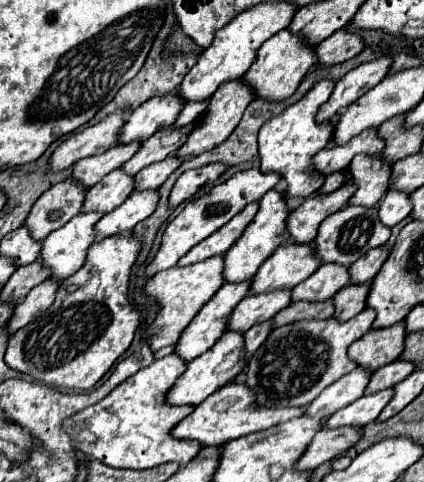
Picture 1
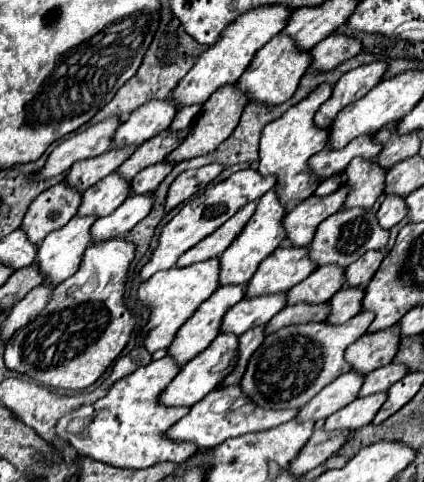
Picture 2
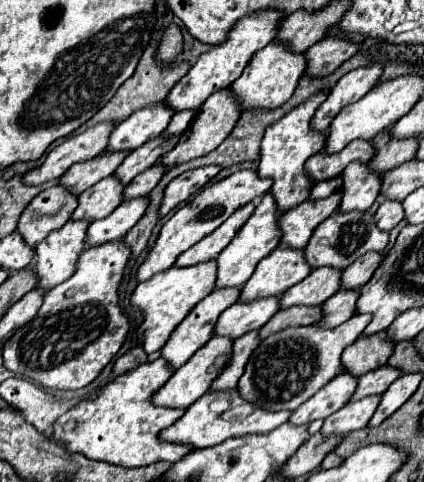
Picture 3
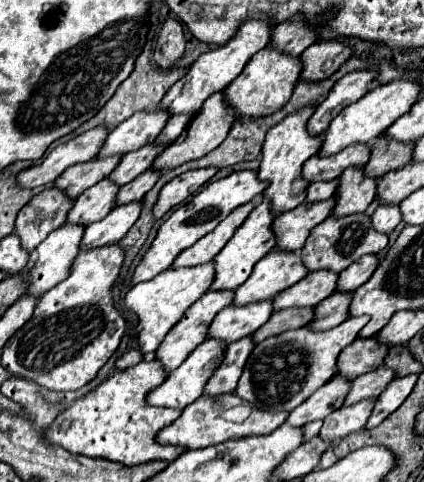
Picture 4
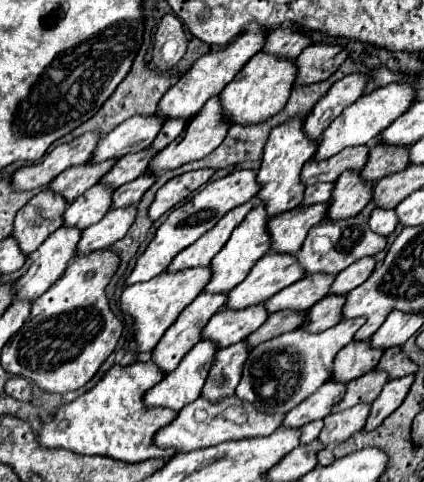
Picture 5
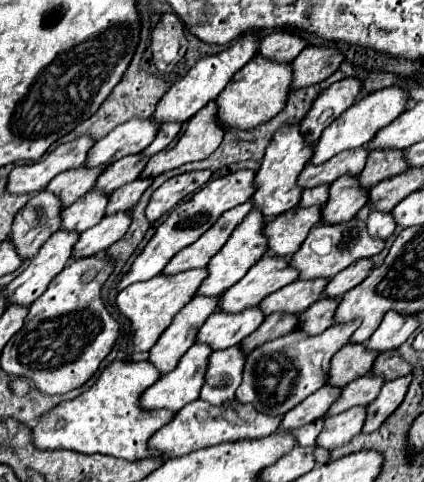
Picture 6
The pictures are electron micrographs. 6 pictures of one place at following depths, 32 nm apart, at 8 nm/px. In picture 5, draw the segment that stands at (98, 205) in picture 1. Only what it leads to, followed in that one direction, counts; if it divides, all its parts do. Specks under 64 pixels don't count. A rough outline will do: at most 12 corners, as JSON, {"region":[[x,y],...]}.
{"region":[[98,182],[68,206],[64,224],[84,230],[112,206]]}

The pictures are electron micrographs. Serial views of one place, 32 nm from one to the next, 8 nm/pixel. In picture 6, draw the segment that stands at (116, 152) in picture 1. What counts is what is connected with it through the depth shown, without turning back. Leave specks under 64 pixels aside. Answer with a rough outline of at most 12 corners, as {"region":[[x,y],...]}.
{"region":[[108,164],[66,170],[46,190],[70,206],[96,184]]}

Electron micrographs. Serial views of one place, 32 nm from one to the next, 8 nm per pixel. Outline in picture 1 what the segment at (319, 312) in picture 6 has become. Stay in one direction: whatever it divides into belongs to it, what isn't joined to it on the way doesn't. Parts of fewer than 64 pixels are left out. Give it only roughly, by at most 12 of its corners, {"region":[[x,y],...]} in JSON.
{"region":[[348,284],[336,292],[338,320],[366,308],[370,284]]}

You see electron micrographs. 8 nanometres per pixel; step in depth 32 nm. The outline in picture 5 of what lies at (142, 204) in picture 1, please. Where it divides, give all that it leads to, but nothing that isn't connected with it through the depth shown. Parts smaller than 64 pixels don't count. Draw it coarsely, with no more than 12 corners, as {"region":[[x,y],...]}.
{"region":[[136,204],[110,210],[88,226],[78,252],[112,246],[136,220]]}

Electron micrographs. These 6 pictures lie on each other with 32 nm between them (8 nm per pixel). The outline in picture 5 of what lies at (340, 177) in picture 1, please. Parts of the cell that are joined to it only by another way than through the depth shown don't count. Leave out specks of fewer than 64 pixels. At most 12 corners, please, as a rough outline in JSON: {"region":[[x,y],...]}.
{"region":[[334,182],[306,188],[302,204],[328,202]]}

